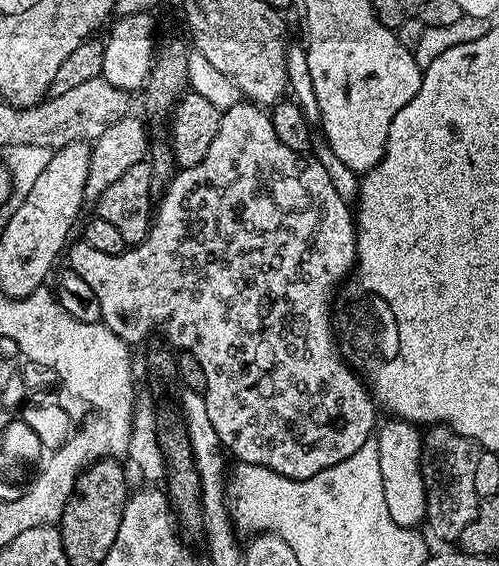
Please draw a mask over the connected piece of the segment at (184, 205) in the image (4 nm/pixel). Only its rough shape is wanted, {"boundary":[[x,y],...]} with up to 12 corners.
{"boundary":[[251,101],[143,243],[67,266],[202,363],[221,448],[309,479],[378,404],[340,360],[354,211]]}

